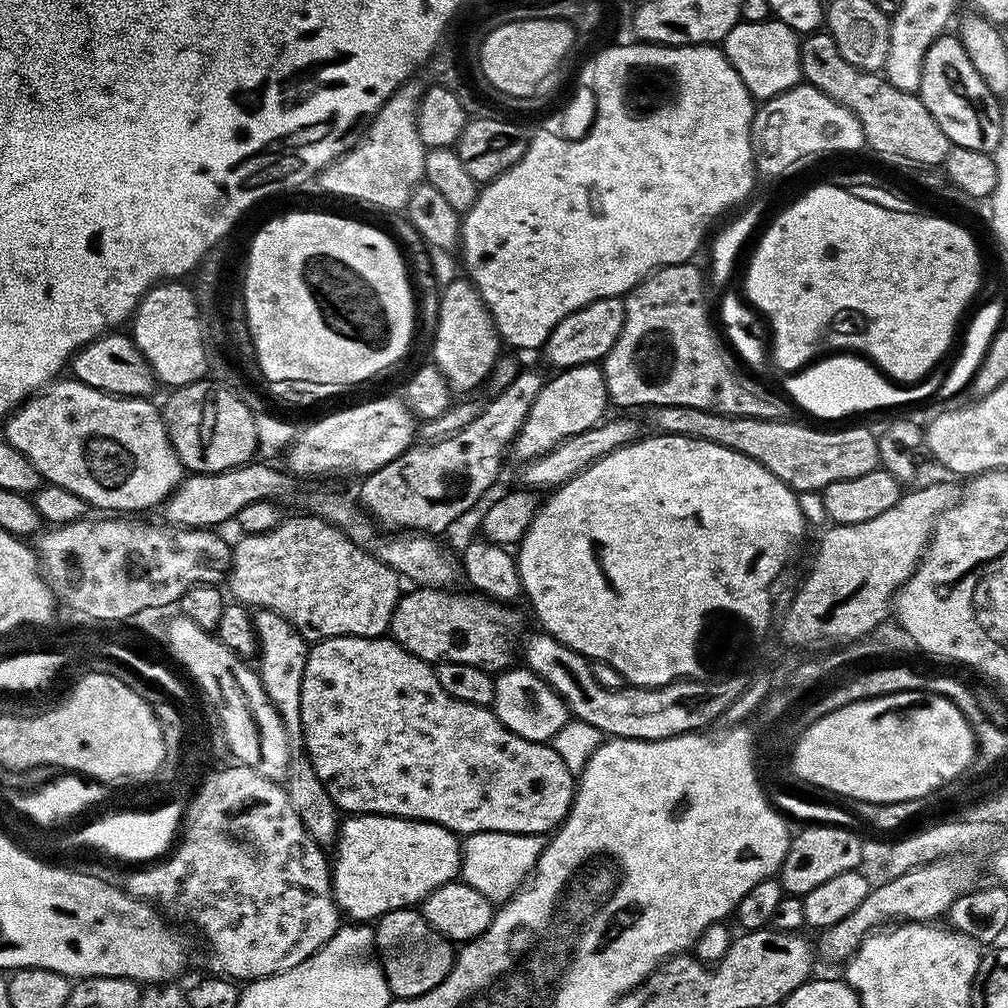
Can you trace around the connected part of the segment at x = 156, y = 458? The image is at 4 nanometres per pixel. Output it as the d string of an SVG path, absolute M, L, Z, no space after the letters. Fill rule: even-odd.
M67 378L68 380L60 380L57 384L52 384L48 388L48 392L43 390L37 391L23 405L24 412L28 415L28 420L23 420L22 417L12 414L7 417L6 423L8 425L4 428L3 439L8 441L13 447L19 450L22 455L28 456L30 463L37 468L41 477L48 484L57 484L66 490L70 490L74 494L78 494L78 498L82 498L85 505L96 508L109 508L109 513L112 514L140 514L143 508L152 508L161 503L171 493L174 485L181 479L182 465L179 458L176 456L175 450L172 448L172 443L168 441L168 432L164 429L164 421L161 413L151 403L148 398L133 398L131 396L111 396L109 392L102 390L94 390L90 386L86 386L82 381L75 378Z

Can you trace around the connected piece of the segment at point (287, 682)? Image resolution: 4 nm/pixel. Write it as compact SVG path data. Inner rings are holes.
M261 608L254 616L255 638L258 641L260 664L258 675L270 702L284 719L289 730L300 727L300 707L302 706L302 678L308 661L309 645L296 627L286 618L268 608Z

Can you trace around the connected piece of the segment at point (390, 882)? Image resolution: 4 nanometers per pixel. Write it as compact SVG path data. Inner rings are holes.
M357 813L341 821L340 833L334 846L336 860L332 862L332 897L341 913L359 923L380 919L390 910L413 907L439 885L448 884L459 875L462 850L457 837L436 825L424 821L402 820L398 816Z

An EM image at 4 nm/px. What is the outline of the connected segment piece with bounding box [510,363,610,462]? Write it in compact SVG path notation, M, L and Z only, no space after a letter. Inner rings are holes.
M599 363L566 368L557 371L555 375L553 380L549 379L544 383L538 398L534 398L534 406L530 406L526 422L522 422L520 432L512 442L511 455L516 455L520 462L545 456L563 440L569 440L571 436L596 427L605 419L604 411L610 408L604 370Z

